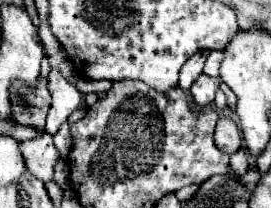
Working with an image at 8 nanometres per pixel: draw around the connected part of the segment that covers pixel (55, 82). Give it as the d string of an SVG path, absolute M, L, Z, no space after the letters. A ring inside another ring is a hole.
M52 68L48 74L48 90L52 94L52 106L46 118L45 132L54 136L58 126L80 106L82 94L74 84L64 80L58 68Z

